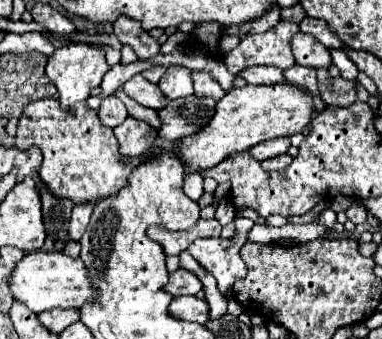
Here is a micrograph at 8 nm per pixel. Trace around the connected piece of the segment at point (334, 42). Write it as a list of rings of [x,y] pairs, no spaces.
[[[305,17],[305,19],[299,23],[299,29],[301,29],[301,33],[313,35],[313,37],[315,37],[317,41],[321,41],[327,49],[339,49],[339,47],[343,47],[343,43],[327,29],[327,23],[321,21],[321,19]]]

